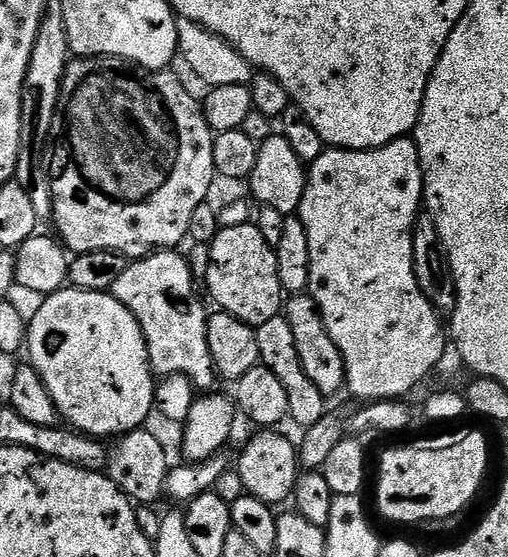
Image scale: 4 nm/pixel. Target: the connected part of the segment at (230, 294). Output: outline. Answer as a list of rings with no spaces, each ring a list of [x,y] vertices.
[[[257,224],[219,228],[208,248],[210,266],[204,284],[210,288],[210,297],[221,312],[231,313],[245,325],[255,327],[283,312],[284,294],[276,267],[275,246],[269,245],[264,235],[260,235]]]

